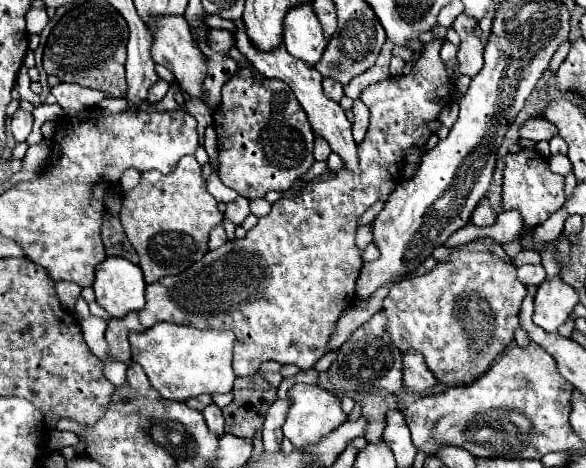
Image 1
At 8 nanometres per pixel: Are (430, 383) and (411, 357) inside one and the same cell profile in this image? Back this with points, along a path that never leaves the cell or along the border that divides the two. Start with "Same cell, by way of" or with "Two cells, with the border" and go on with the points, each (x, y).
Same cell, by way of (430, 382)

